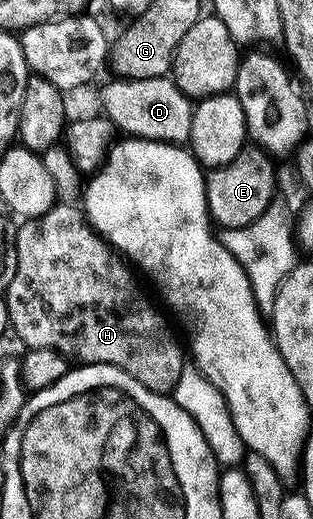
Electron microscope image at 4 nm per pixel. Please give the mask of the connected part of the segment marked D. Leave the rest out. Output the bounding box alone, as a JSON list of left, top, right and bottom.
[99,75,195,145]

